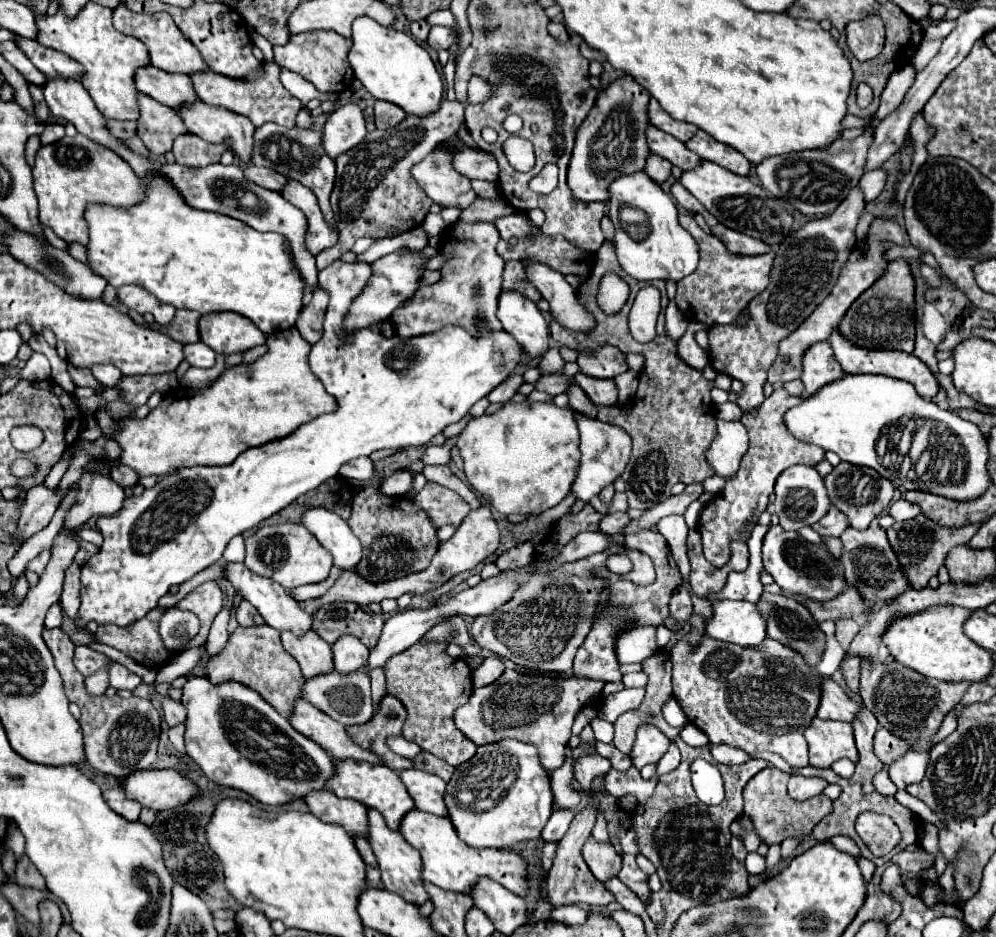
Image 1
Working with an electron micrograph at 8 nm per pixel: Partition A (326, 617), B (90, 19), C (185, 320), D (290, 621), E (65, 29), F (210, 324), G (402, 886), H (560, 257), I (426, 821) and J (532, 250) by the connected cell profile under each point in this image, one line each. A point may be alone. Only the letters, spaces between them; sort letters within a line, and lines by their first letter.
A
B E
C
D
F
G
H J
I

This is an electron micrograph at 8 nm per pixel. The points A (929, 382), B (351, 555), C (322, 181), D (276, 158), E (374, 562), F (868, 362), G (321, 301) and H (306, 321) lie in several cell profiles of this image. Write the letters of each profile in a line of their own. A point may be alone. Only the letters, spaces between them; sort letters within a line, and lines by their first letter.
A F
B
C D
E
G H

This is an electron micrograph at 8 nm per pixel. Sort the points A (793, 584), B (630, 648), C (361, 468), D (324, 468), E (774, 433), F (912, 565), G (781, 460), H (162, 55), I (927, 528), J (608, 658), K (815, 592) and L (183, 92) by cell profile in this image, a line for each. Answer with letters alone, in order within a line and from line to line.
A K
B
C
D
E G
F I
H
J
L

